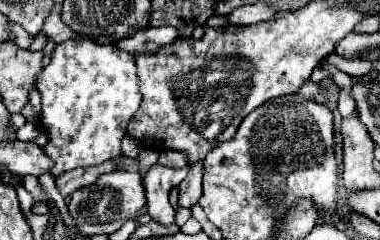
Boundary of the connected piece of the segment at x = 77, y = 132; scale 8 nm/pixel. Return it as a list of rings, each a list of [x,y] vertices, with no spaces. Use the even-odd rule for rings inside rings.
[[[85,38],[67,40],[63,44],[57,44],[57,48],[53,50],[49,66],[45,66],[39,76],[37,90],[43,104],[41,126],[49,134],[49,144],[43,150],[55,162],[51,170],[53,176],[79,166],[95,166],[121,154],[121,138],[127,132],[129,120],[141,104],[139,76],[133,54],[119,50],[115,44],[97,44],[95,40]]]

